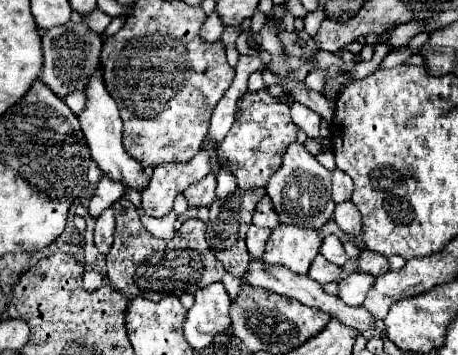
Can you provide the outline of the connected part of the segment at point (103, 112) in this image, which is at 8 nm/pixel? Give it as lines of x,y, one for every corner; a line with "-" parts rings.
101,68
97,70
97,74
93,74
93,82
89,84
89,90
85,90
85,94
87,94
87,106
85,106
83,114
79,116
79,122
81,122
81,130
85,134
85,140
91,148
91,158
95,160
95,164
99,166
99,170
103,172
105,178
109,178
113,182
121,182
125,186
125,190
143,192
149,186
149,178
145,176
145,168
141,166
141,162
135,158
129,158
127,150
121,144
119,108
103,86

